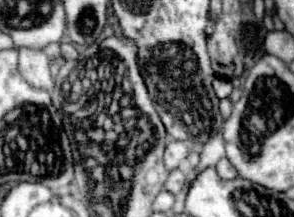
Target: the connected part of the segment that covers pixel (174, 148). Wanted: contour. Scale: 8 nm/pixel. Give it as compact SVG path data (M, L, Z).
M171 140L165 148L165 166L167 170L173 170L181 164L181 160L187 156L187 144L179 142L179 140Z

